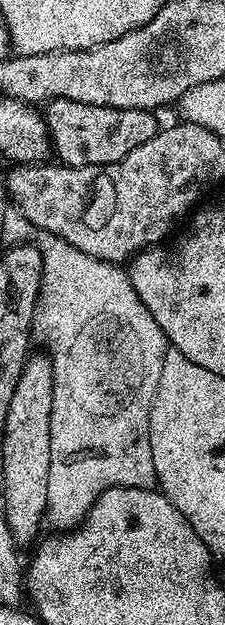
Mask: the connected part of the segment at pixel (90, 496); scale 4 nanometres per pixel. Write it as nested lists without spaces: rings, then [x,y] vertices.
[[[38,232],[36,243],[42,255],[42,285],[38,290],[38,304],[34,307],[34,326],[32,336],[43,344],[45,355],[50,357],[54,371],[54,393],[52,394],[52,468],[48,470],[48,502],[46,503],[45,523],[51,524],[54,530],[77,528],[85,518],[88,510],[96,502],[96,498],[109,488],[154,488],[154,467],[152,466],[152,446],[150,445],[150,407],[160,382],[162,357],[164,355],[164,337],[160,326],[156,326],[156,318],[140,302],[136,290],[130,281],[130,273],[125,267],[107,260],[97,260],[85,256],[76,246],[64,242],[51,232]]]

